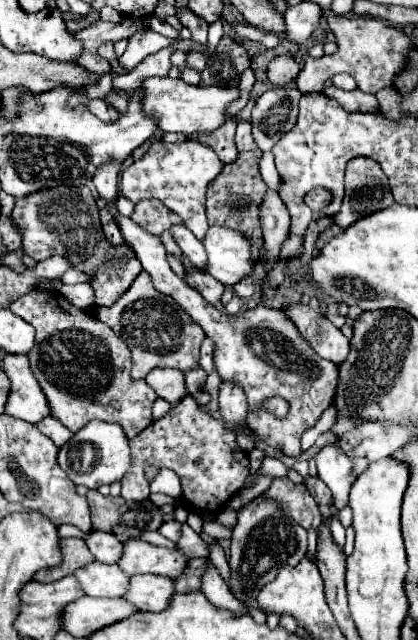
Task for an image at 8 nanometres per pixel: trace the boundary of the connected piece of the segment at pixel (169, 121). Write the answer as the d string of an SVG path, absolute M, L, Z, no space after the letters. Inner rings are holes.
M150 77L142 83L138 93L142 93L144 109L150 115L158 117L158 125L162 131L176 131L184 135L214 131L222 127L226 121L228 105L240 97L238 87L200 87L200 85L188 85L182 79L170 79L170 77Z

